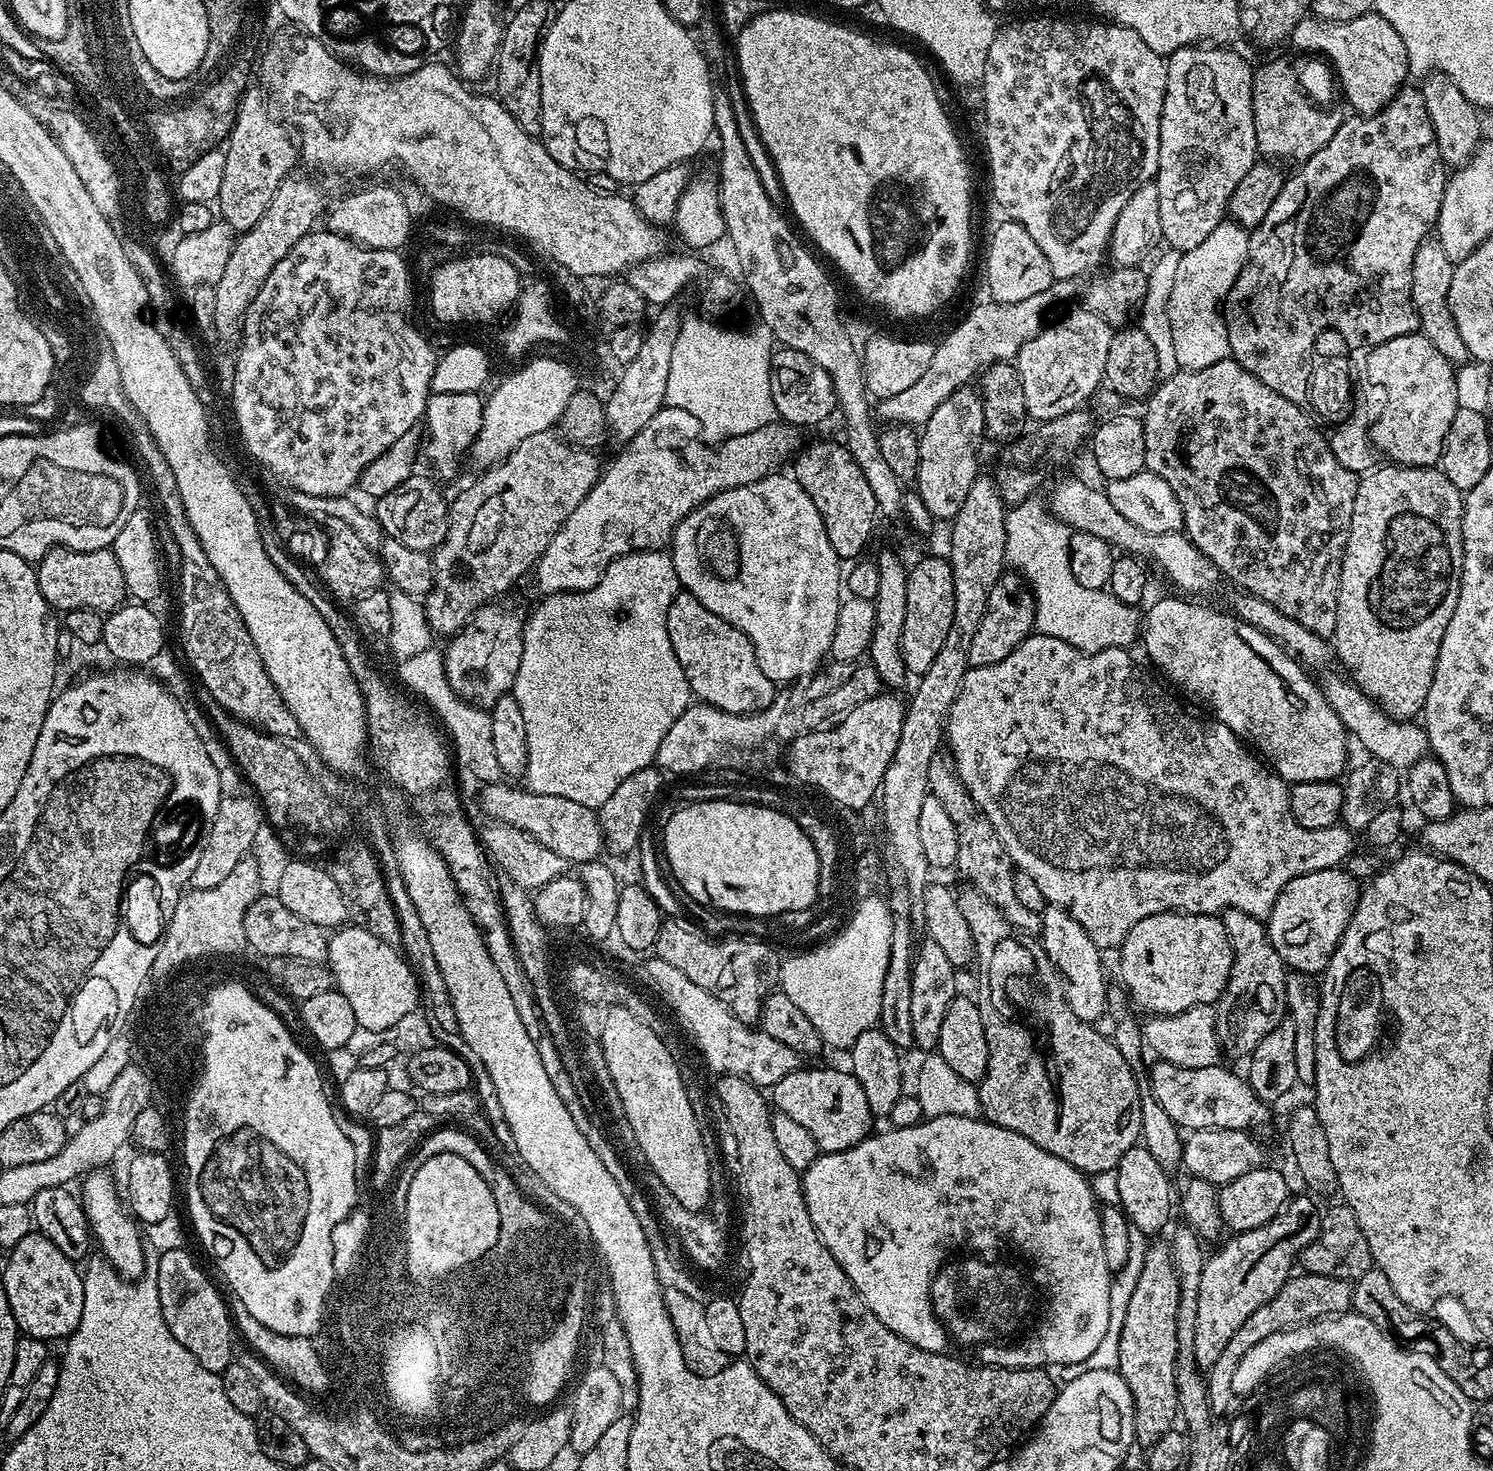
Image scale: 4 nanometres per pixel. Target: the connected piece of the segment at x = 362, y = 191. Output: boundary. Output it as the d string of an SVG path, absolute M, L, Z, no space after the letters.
M376 184L373 188L360 188L349 196L344 196L336 205L331 205L327 213L327 231L345 236L355 244L365 244L367 248L381 248L382 250L403 249L409 243L408 219L412 212L404 201L404 196L396 188L387 188L384 184Z

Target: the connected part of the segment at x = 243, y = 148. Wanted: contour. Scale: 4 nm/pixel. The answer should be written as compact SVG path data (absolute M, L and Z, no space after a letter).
M246 94L236 109L235 123L227 135L223 149L226 170L222 174L222 190L218 190L218 216L223 223L239 234L250 230L258 223L258 218L266 214L270 198L282 181L288 179L292 168L298 164L298 148L294 136L287 132L274 117L268 113L265 97Z

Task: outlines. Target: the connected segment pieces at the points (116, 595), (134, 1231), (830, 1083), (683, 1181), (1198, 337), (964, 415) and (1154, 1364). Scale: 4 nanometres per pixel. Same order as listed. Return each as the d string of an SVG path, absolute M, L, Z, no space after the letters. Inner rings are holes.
M111 547L98 550L79 552L73 548L51 548L35 565L38 586L46 598L46 602L53 610L60 614L67 614L79 608L89 608L101 614L114 611L125 603L128 596L126 578L122 576L122 566L118 566L118 558L113 554Z
M93 1170L83 1177L84 1192L82 1203L84 1212L92 1230L95 1243L101 1248L103 1259L107 1260L121 1276L139 1278L144 1275L146 1251L140 1241L141 1225L130 1215L129 1209L122 1203L122 1196L116 1193L116 1184L108 1170Z
M801 1066L795 1072L786 1074L782 1082L778 1082L770 1089L770 1100L775 1111L794 1118L810 1134L814 1134L814 1142L821 1153L841 1152L847 1148L853 1148L857 1142L869 1135L868 1128L874 1123L874 1117L870 1106L866 1106L866 1094L862 1094L862 1086L852 1077L851 1071L839 1072L836 1068L807 1068Z
M609 1007L604 1018L603 1028L598 1037L600 1048L604 1051L604 1064L608 1067L608 1076L612 1079L612 1084L616 1087L616 1096L620 1099L620 1104L624 1107L624 1116L628 1119L628 1128L632 1131L632 1136L636 1139L636 1144L640 1147L640 1152L644 1155L644 1160L648 1163L648 1168L653 1173L651 1174L655 1179L660 1180L662 1187L667 1192L672 1194L686 1208L686 1210L701 1211L707 1209L708 1197L711 1195L711 1182L710 1182L710 1168L714 1164L713 1158L708 1157L708 1148L704 1145L704 1132L700 1129L701 1121L696 1118L694 1108L691 1106L691 1099L688 1097L688 1085L686 1077L680 1073L680 1064L672 1057L670 1049L664 1045L664 1040L651 1028L652 1024L647 1020L640 1020L633 1012L627 1008L622 1007Z
M1225 220L1214 228L1200 246L1180 255L1168 297L1167 312L1174 354L1183 371L1205 369L1231 357L1229 334L1226 333L1220 309L1248 260L1249 238L1247 229L1236 221Z
M971 387L960 388L930 418L919 433L920 465L914 479L920 500L937 521L951 521L958 514L970 486L974 486L980 464L980 448L976 443L985 435L984 401ZM972 391L972 392L971 392Z
M1167 1243L1147 1245L1144 1265L1138 1284L1130 1296L1119 1335L1119 1366L1116 1369L1130 1388L1135 1403L1135 1445L1142 1450L1152 1448L1162 1434L1173 1429L1174 1418L1179 1415L1176 1360L1177 1360L1177 1306L1180 1297L1179 1278L1172 1262L1172 1250Z

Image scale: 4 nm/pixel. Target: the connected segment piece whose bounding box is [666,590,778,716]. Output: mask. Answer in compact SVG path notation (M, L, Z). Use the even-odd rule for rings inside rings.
M677 592L674 602L670 602L666 630L670 630L670 646L674 646L678 662L682 662L682 670L697 701L723 712L746 716L750 712L763 712L777 699L777 685L762 674L758 658L754 658L754 646L746 634L706 610L689 592Z

